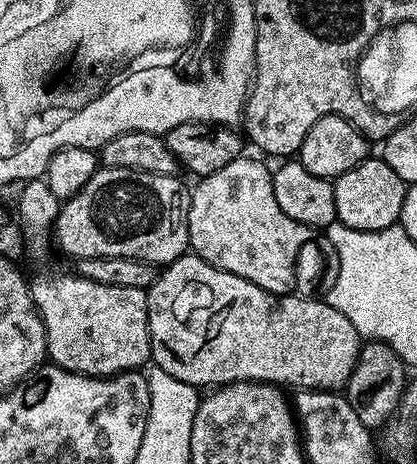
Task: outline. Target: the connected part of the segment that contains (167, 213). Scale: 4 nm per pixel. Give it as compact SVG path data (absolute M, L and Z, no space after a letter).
M107 167L97 168L96 174L90 179L90 183L86 183L86 187L82 187L82 191L78 191L78 195L71 197L69 201L63 202L60 207L60 214L56 220L56 228L54 230L55 244L60 244L60 249L64 253L69 253L72 259L81 257L133 257L139 261L148 261L151 265L157 267L167 267L172 262L177 261L180 257L185 256L189 252L188 243L188 212L190 211L190 203L192 202L192 194L189 186L184 186L176 177L171 177L171 172L151 173L150 171L138 171L137 169L109 169Z

